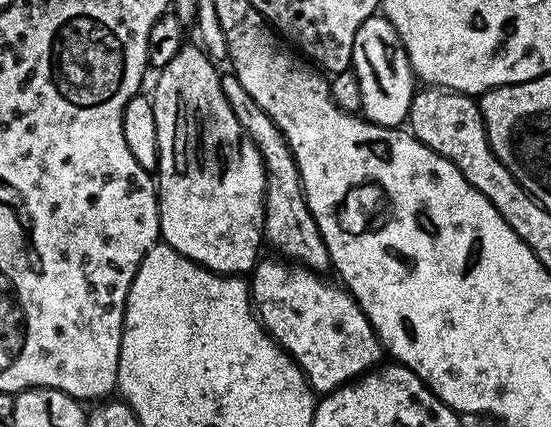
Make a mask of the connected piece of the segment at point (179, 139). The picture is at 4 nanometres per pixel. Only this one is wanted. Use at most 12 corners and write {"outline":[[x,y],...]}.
{"outline":[[205,49],[157,74],[158,228],[223,275],[260,260],[266,172]]}

